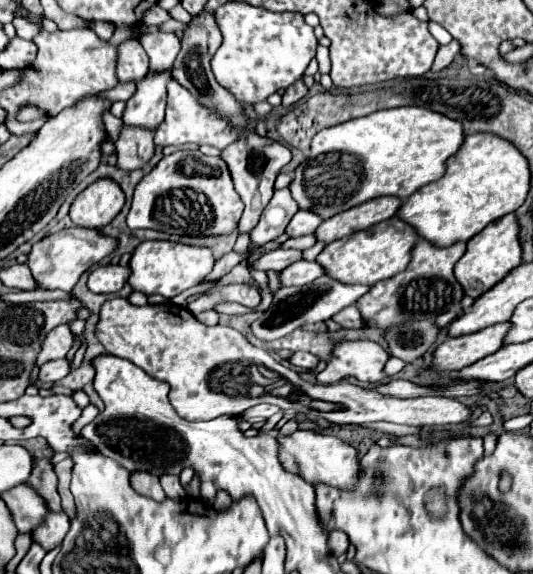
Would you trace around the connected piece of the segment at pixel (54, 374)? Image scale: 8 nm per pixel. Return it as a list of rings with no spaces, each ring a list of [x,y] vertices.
[[[56,359],[56,361],[48,361],[40,367],[40,377],[38,379],[42,383],[58,383],[68,373],[70,373],[70,363],[66,359]]]

